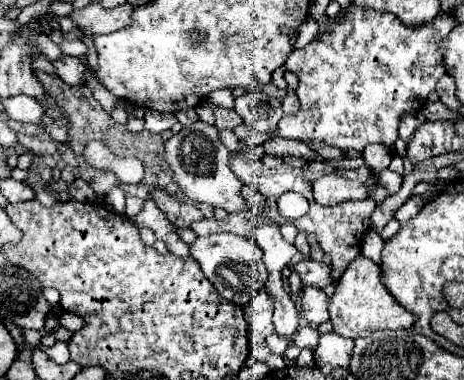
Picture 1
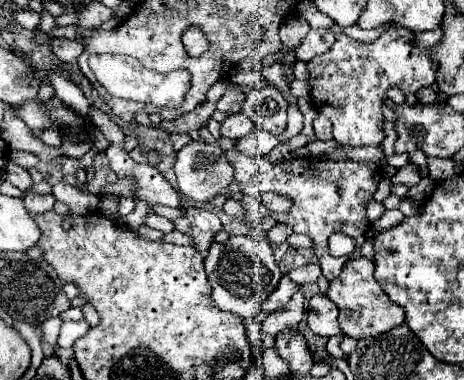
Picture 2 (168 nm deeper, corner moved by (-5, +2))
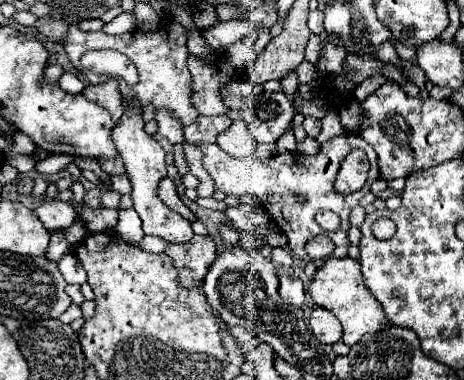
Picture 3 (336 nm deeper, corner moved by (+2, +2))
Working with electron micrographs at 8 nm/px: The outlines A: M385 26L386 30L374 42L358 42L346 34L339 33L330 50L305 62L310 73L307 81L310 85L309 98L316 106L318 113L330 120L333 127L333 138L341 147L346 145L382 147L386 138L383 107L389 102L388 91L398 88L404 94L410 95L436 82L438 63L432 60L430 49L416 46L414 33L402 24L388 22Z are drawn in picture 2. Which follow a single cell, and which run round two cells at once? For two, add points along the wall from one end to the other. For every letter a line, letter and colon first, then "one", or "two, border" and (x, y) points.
A: one

